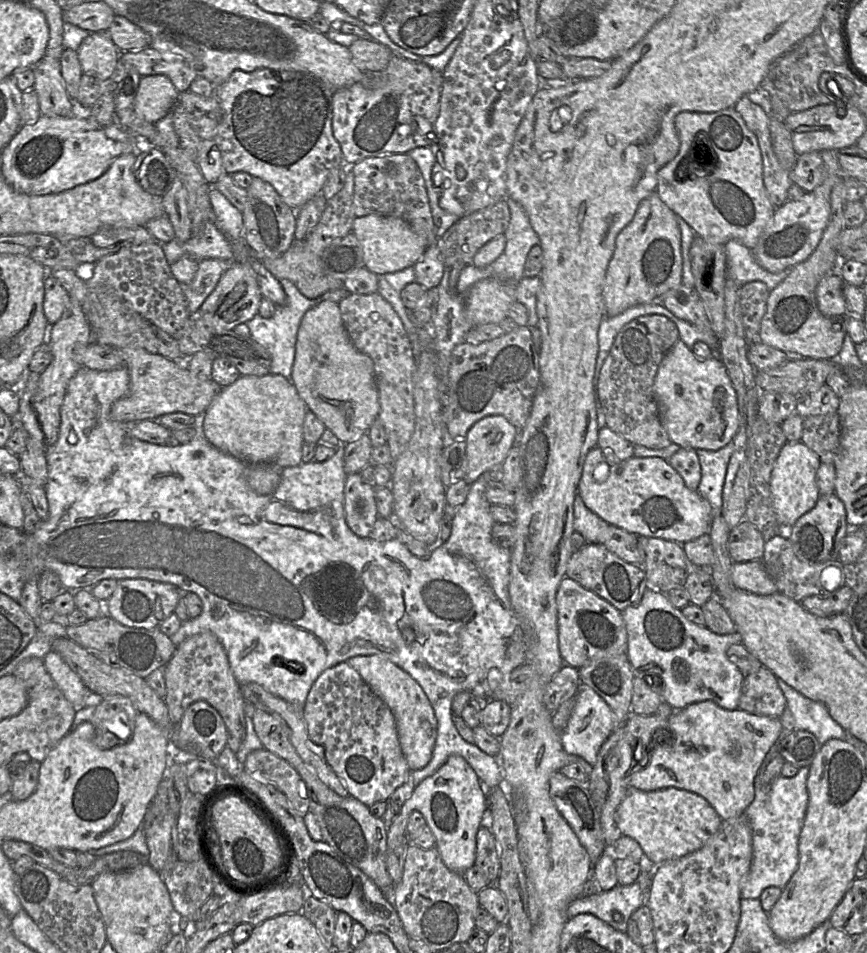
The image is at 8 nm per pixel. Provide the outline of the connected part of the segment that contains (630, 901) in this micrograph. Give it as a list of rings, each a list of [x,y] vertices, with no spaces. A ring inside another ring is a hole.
[[[635,881],[630,885],[617,884],[610,890],[580,896],[570,903],[567,915],[568,918],[572,918],[578,914],[592,914],[615,930],[626,933],[631,914],[643,904],[646,904],[646,896],[642,893],[639,883]],[[615,911],[622,915],[621,922],[614,921]]]

